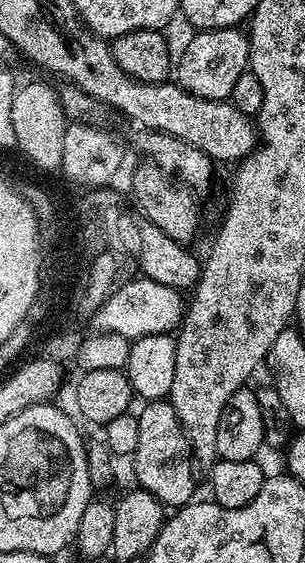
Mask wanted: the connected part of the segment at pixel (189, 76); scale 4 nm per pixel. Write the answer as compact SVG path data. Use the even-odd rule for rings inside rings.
M224 27L210 31L198 30L189 44L175 59L175 82L195 97L228 100L231 89L239 77L249 70L249 37L237 27Z

